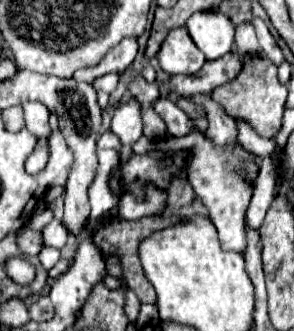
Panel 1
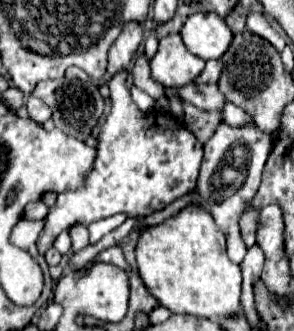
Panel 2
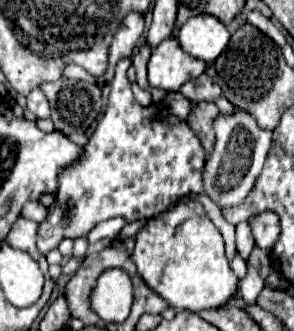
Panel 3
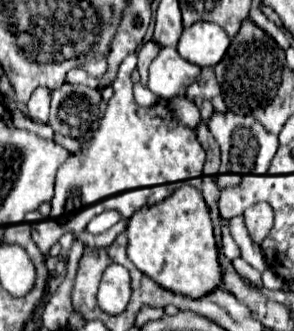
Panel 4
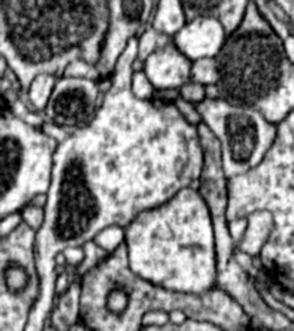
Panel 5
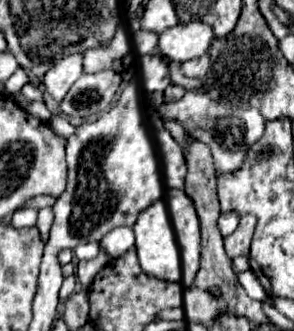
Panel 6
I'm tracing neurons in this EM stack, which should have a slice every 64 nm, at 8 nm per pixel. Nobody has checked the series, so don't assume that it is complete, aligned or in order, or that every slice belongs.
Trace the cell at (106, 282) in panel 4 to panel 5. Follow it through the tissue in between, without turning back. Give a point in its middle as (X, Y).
(118, 300)

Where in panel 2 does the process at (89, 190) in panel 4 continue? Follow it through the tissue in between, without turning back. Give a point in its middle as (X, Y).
(142, 162)

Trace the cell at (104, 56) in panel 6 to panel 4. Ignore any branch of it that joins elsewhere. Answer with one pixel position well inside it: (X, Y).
(132, 30)

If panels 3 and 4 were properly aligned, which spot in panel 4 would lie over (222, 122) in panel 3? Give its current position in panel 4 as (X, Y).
(224, 129)

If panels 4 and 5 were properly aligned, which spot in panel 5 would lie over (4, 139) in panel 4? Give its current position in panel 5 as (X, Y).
(1, 130)

